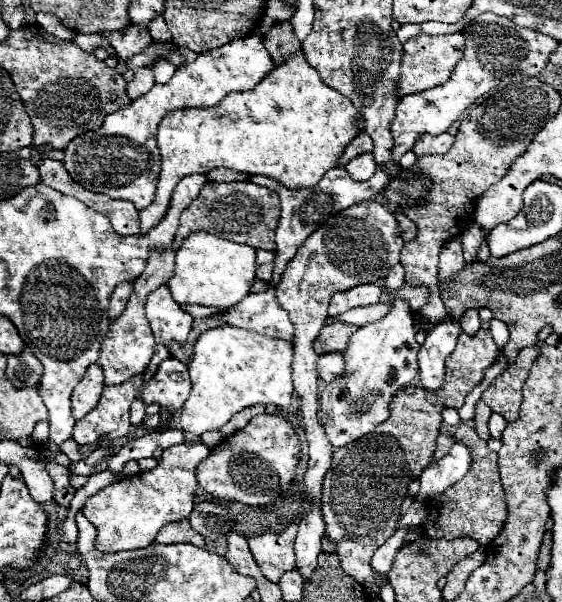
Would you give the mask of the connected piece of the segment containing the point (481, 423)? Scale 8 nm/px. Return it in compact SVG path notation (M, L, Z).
M483 401L477 403L477 407L475 407L475 431L477 431L477 435L479 435L481 439L485 439L485 441L491 439L489 427L487 427L487 421L489 421L491 413L493 413L491 407L487 407Z

